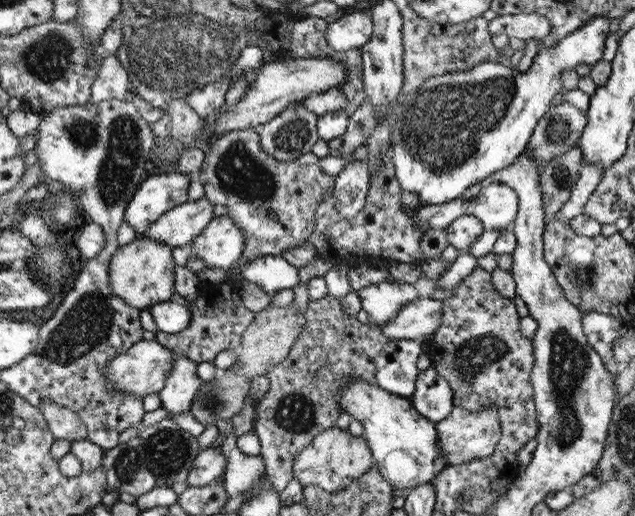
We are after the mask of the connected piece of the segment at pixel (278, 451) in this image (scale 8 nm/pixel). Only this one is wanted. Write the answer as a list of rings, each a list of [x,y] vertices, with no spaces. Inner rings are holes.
[[[330,294],[322,299],[310,300],[304,315],[308,325],[300,331],[300,335],[296,337],[296,343],[292,345],[284,361],[266,371],[270,391],[262,397],[260,403],[256,403],[258,406],[255,409],[258,413],[256,413],[252,431],[260,439],[261,456],[266,461],[267,481],[272,483],[275,491],[278,492],[282,492],[292,480],[292,466],[294,466],[298,452],[306,447],[316,435],[332,428],[342,413],[340,392],[344,392],[344,388],[350,384],[346,383],[346,380],[356,378],[356,380],[374,384],[376,356],[392,340],[382,333],[381,327],[376,323],[362,323],[355,316],[344,312],[340,301]]]

